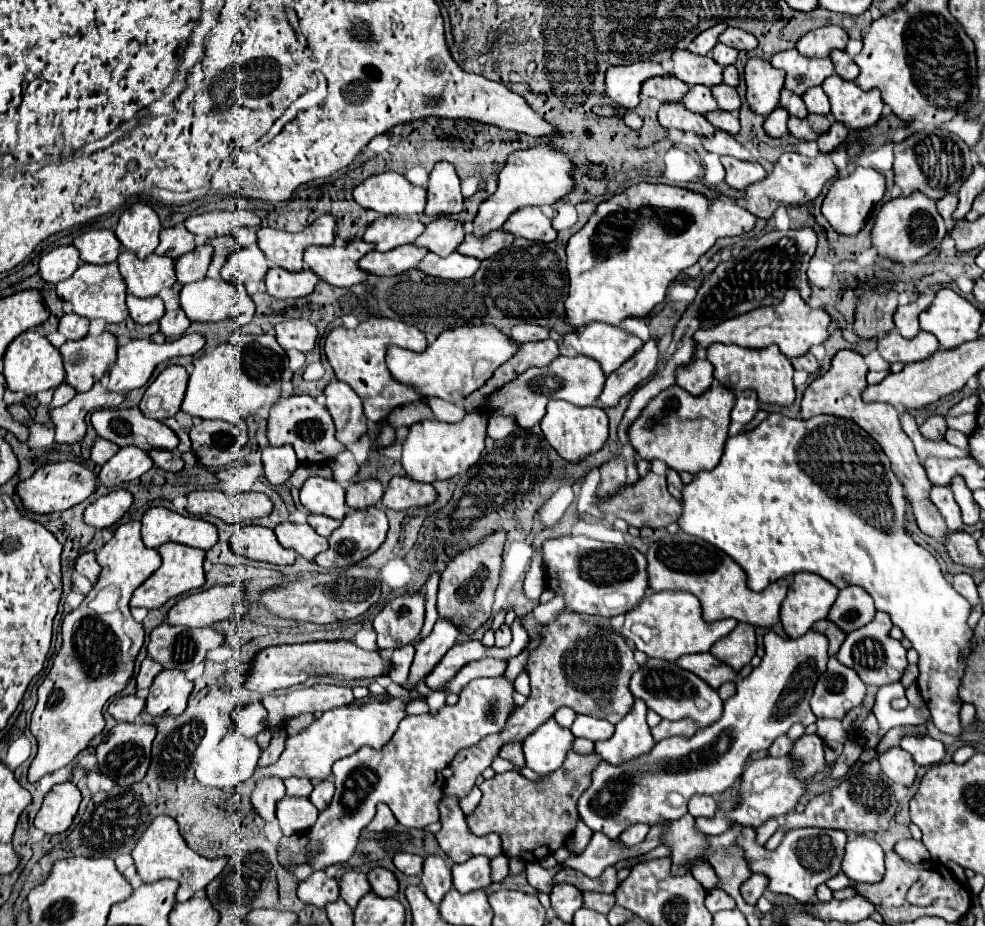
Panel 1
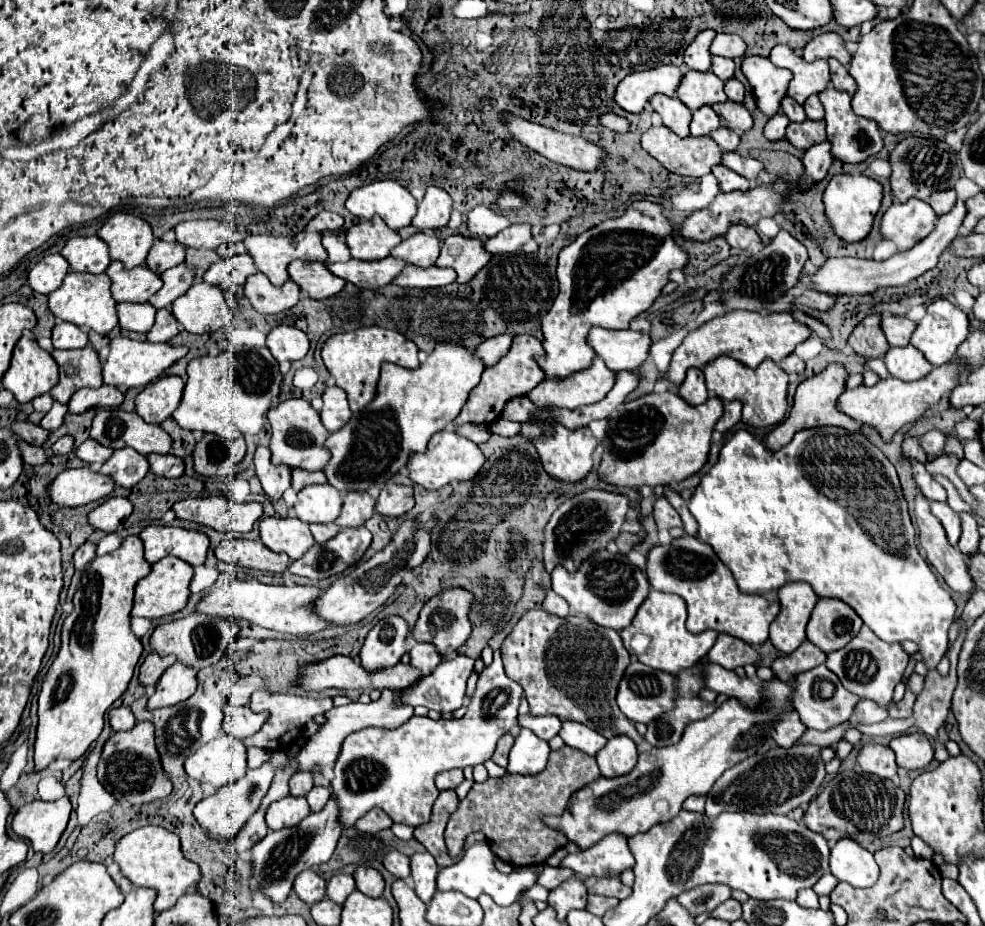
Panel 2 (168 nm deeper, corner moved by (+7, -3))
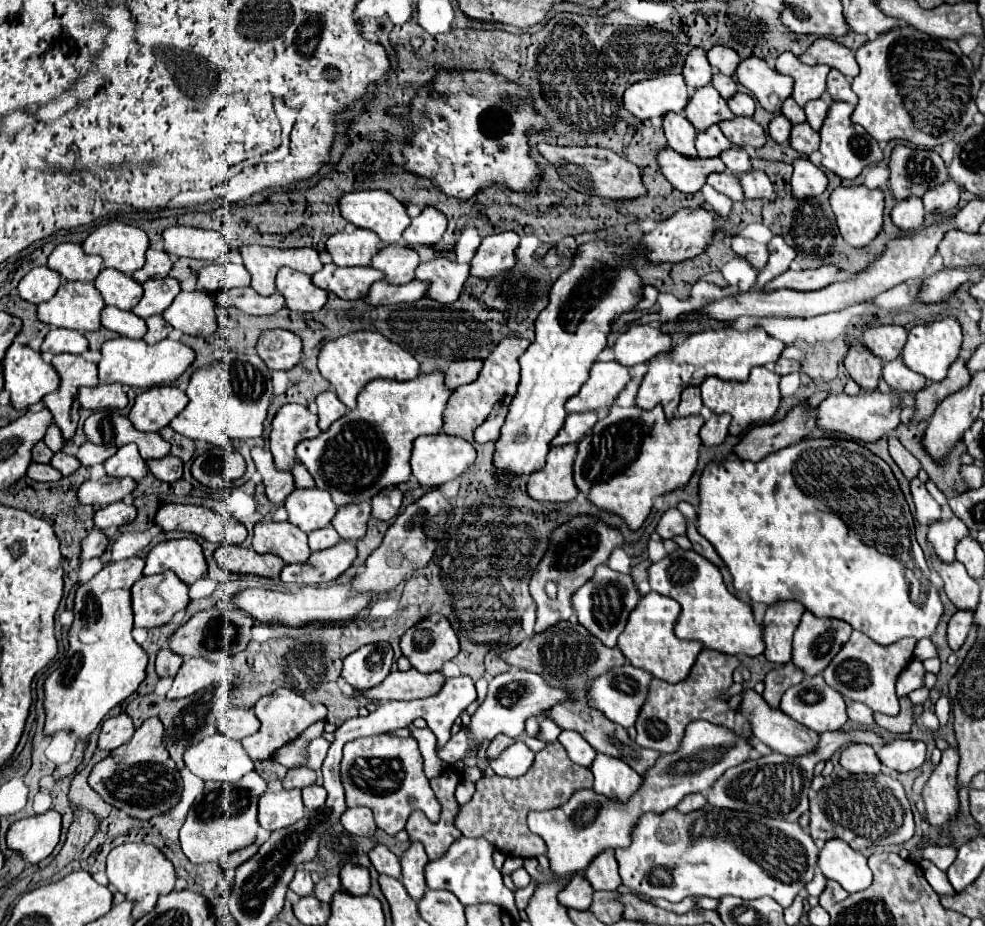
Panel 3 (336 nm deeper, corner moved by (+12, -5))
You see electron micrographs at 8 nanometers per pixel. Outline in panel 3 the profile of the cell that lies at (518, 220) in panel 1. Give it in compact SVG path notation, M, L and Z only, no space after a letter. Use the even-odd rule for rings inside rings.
M513 231L485 237L471 261L471 277L493 279L501 271L509 271L515 265L515 249L519 237Z

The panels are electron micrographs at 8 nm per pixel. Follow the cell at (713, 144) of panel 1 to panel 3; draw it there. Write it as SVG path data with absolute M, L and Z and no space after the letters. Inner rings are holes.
M751 171L745 173L741 179L741 187L745 191L747 199L765 199L765 201L775 201L775 191L769 181L769 177L763 171Z

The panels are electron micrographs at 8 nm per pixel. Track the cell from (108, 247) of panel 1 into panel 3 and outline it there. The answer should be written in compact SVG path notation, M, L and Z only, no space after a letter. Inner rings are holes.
M61 243L49 255L49 269L55 269L65 281L93 281L103 269L101 257L83 253L81 245Z

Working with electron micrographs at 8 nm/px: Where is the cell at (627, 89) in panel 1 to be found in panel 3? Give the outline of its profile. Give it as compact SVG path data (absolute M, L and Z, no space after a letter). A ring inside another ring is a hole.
M659 75L631 85L625 93L625 107L639 119L661 119L667 113L683 113L689 97L681 75Z

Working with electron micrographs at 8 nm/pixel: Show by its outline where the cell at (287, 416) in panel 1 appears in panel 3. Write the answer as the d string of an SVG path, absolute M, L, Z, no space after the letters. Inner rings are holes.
M289 403L283 405L271 423L271 453L275 457L277 469L291 471L291 465L299 463L295 457L295 447L303 439L313 439L321 433L317 427L317 415L313 415L307 407Z

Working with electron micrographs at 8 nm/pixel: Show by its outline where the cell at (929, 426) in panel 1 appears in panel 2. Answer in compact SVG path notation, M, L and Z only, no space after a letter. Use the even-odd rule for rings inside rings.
M906 437L904 443L902 443L902 451L904 451L906 457L912 457L912 459L916 459L920 463L926 463L926 459L928 459L918 437Z

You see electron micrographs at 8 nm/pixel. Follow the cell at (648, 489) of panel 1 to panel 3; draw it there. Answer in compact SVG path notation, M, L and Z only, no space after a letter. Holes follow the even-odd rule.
M669 509L661 517L661 521L657 525L657 533L663 539L673 539L677 535L685 535L687 533L687 519L677 509Z

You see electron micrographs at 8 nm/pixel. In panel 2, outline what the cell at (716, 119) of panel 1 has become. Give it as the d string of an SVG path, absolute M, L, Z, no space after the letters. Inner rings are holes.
M718 127L710 133L710 137L720 145L722 151L736 151L738 143L740 143L740 135L728 127Z

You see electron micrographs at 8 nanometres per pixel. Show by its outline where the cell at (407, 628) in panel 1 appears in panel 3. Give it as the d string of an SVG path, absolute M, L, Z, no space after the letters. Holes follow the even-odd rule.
M373 643L347 655L341 677L353 691L367 691L379 685L391 671L393 649L389 643Z

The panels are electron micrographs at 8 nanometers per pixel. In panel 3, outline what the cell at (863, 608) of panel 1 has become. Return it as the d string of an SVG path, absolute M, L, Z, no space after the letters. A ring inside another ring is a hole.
M803 613L793 637L793 665L809 677L819 675L839 653L841 645L845 645L851 631L851 625L839 619L819 619L811 613Z

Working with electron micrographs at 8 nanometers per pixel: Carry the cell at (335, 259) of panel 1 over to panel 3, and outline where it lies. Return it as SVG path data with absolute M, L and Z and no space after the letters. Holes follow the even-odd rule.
M279 269L275 287L283 295L285 307L297 313L319 311L327 301L327 293L311 285L309 275L293 271L293 269Z

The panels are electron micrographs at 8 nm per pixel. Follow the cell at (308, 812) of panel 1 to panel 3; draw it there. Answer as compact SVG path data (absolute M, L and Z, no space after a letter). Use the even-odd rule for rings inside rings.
M299 789L265 791L259 797L259 825L267 831L291 827L305 817L305 805Z

